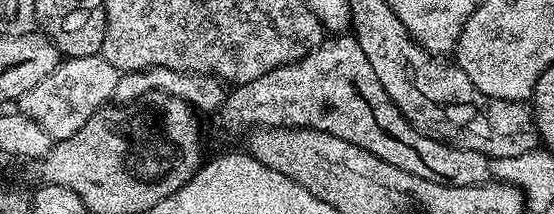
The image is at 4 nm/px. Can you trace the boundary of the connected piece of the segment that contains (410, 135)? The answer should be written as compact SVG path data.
M353 36L331 38L334 38L331 42L330 39L323 41L322 45L310 50L301 62L272 68L272 72L264 72L264 76L248 80L248 84L234 86L227 93L226 103L220 111L223 128L230 134L238 134L241 130L246 132L260 126L303 126L305 130L323 130L332 136L340 136L348 140L348 144L356 144L356 148L364 148L364 152L372 152L372 156L424 180L445 182L447 186L475 186L491 181L489 158L422 133L403 116L388 92L381 87L368 56L364 56L364 48L360 48Z

